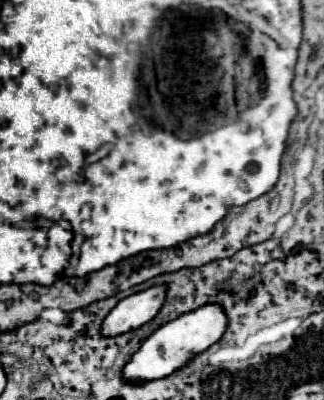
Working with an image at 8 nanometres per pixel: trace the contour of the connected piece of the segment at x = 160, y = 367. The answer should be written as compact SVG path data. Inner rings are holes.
M204 304L204 308L196 308L196 312L186 312L184 316L178 316L176 320L160 326L150 338L144 340L140 350L124 366L124 380L146 382L172 374L174 370L186 366L186 362L192 360L198 352L204 352L206 348L216 344L226 332L226 326L228 326L228 316L224 308L220 308L220 304Z

